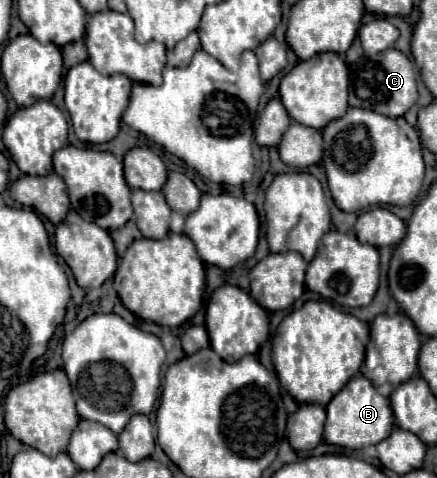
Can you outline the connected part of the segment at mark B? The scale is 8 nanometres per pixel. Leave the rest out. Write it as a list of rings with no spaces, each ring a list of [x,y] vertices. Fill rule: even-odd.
[[[363,375],[353,377],[327,405],[327,423],[325,423],[325,441],[347,447],[347,449],[363,449],[369,445],[377,445],[387,439],[393,429],[393,415],[389,407],[389,399],[379,395],[371,381]]]

